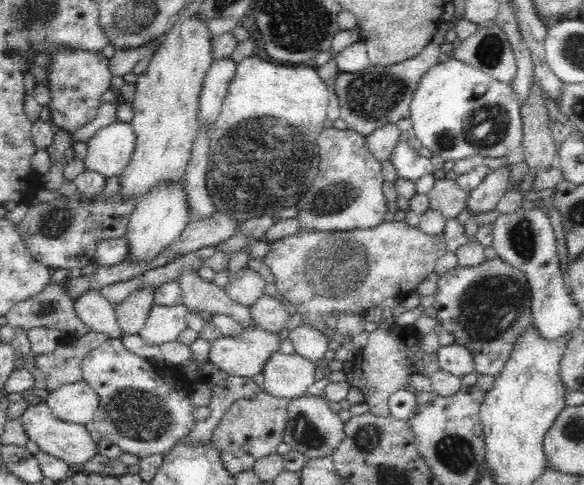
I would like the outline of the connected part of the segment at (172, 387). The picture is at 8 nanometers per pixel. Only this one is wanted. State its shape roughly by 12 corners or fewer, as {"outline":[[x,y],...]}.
{"outline":[[109,338],[80,363],[101,439],[139,459],[194,423],[172,367]]}

